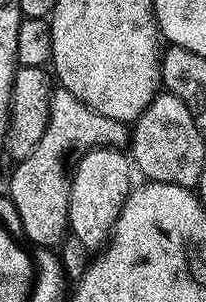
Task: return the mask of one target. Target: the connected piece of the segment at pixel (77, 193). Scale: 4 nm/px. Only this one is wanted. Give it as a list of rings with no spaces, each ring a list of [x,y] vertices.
[[[98,147],[80,154],[81,162],[69,183],[69,229],[87,248],[97,251],[108,242],[113,225],[123,211],[123,203],[134,188],[135,166],[117,147]]]

